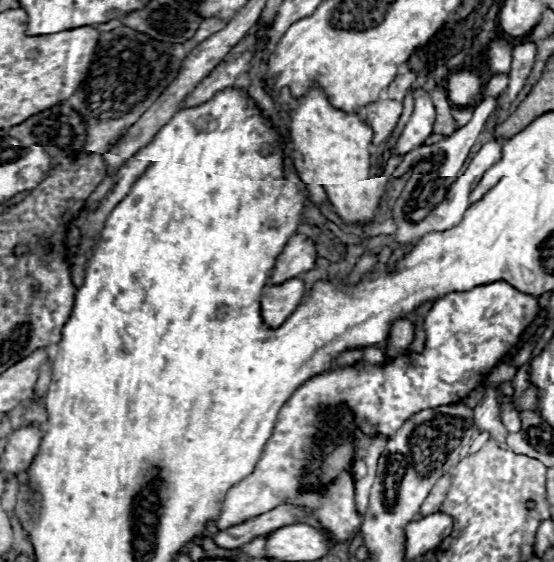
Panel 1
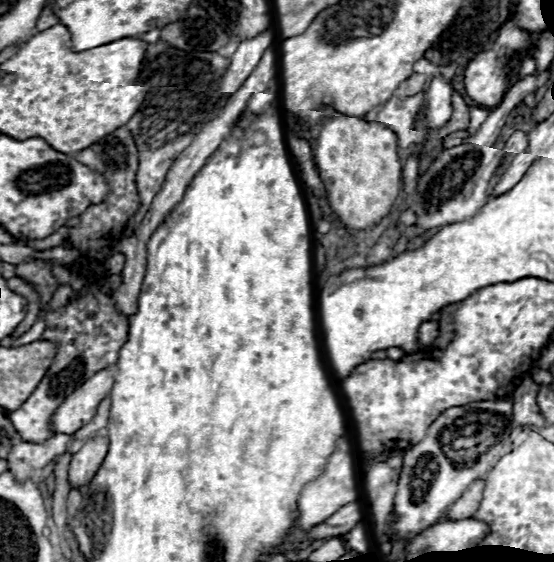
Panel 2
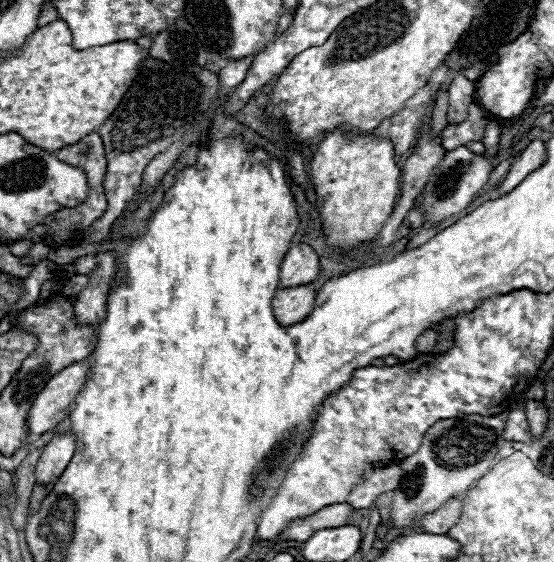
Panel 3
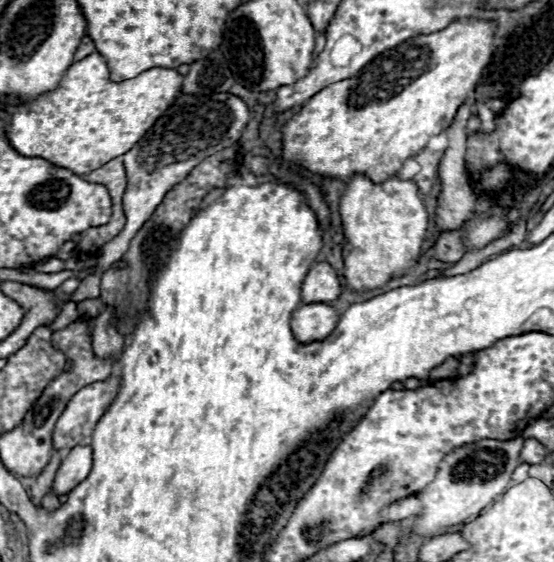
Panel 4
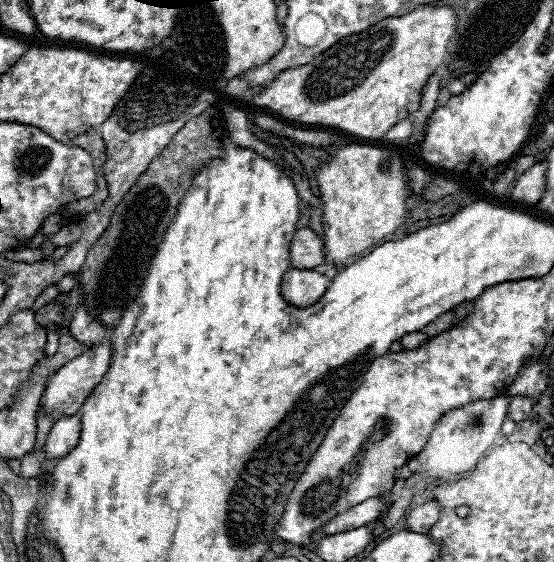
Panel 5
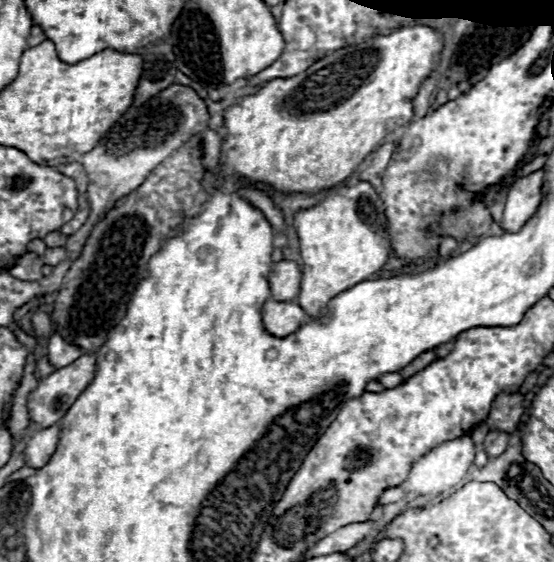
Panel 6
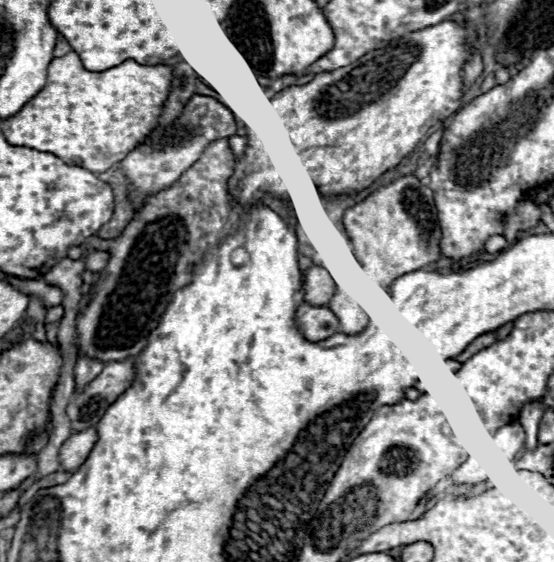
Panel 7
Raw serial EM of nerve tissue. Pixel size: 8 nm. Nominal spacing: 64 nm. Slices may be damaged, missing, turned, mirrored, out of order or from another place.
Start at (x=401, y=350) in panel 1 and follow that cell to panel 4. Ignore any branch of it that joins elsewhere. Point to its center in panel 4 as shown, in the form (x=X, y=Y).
(x=444, y=372)

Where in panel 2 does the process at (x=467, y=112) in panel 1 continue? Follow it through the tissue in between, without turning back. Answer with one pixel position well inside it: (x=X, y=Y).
(x=479, y=115)

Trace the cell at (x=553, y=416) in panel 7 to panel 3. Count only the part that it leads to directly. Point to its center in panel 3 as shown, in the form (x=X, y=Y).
(x=517, y=429)

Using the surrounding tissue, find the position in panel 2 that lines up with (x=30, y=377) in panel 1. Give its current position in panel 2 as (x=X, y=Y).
(x=90, y=401)

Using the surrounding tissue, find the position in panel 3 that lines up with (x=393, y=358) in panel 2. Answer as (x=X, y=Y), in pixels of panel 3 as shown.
(x=386, y=366)

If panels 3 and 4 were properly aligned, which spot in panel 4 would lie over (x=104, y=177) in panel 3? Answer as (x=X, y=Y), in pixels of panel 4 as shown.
(x=126, y=196)

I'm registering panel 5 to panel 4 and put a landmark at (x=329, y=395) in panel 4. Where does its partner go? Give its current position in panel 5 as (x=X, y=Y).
(x=323, y=360)

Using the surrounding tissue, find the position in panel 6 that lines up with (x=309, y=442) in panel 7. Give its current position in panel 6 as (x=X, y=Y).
(x=273, y=440)

